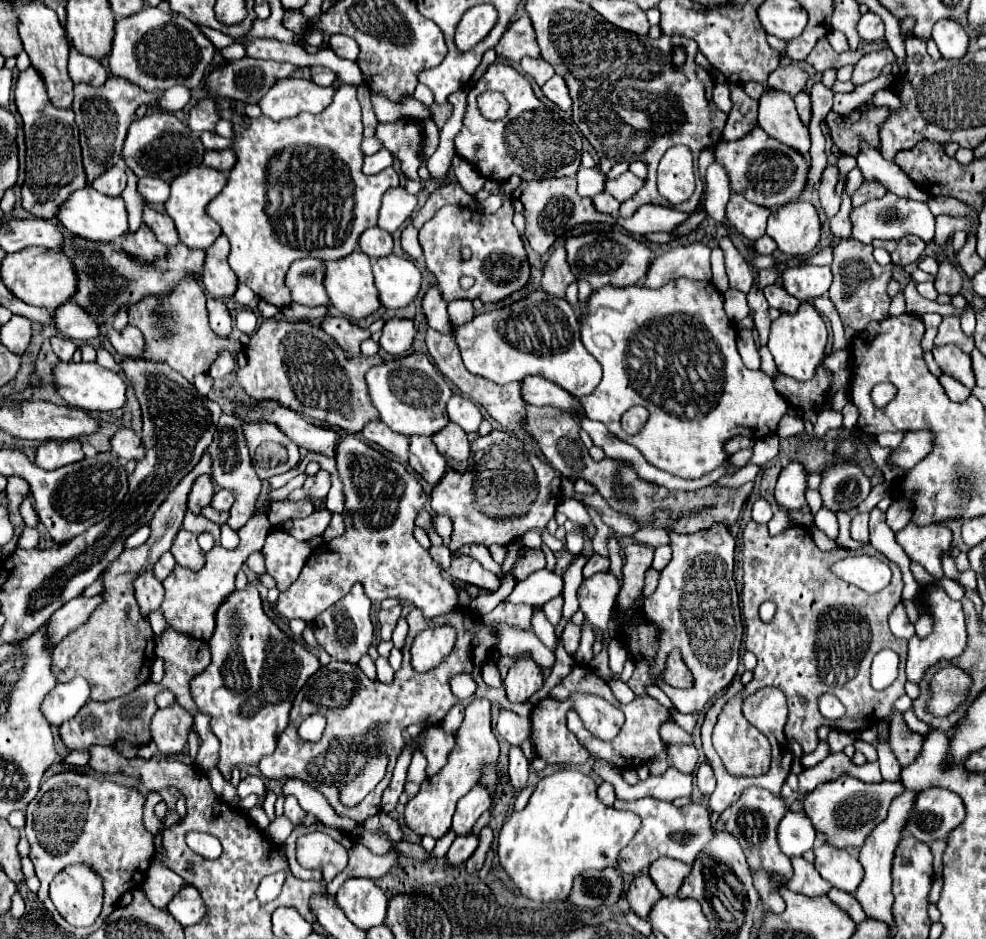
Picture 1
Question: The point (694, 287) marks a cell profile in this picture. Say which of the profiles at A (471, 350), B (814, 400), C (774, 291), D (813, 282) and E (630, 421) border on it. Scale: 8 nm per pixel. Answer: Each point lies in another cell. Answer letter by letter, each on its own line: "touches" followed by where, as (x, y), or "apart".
A: touches (592, 356)
B: touches (780, 393)
C: apart
D: apart
E: touches (642, 427)

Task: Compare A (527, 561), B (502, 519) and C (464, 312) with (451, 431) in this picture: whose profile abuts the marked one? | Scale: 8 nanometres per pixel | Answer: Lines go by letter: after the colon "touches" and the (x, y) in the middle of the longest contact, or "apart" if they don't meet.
A: apart
B: touches (467, 464)
C: apart

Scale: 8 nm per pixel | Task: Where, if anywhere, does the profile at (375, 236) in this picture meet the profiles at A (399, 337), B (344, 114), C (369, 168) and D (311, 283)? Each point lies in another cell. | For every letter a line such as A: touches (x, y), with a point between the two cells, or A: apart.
A: apart
B: touches (363, 232)
C: apart
D: apart

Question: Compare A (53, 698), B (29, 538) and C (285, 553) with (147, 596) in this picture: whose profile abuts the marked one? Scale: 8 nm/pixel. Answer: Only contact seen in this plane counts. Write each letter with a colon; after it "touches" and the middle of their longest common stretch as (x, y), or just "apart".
A: apart
B: apart
C: apart

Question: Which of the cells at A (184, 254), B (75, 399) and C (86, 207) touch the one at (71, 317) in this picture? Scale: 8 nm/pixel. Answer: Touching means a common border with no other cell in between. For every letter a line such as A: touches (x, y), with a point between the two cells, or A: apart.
A: touches (88, 312)
B: apart
C: apart

